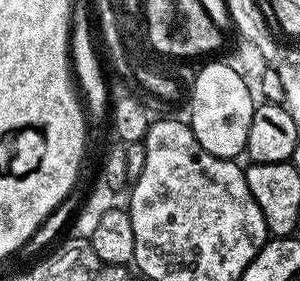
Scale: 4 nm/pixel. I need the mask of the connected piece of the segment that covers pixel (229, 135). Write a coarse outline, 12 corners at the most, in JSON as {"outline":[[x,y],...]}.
{"outline":[[206,61],[190,91],[196,141],[221,159],[246,149],[256,99]]}

